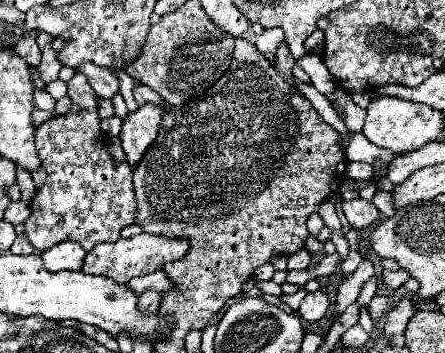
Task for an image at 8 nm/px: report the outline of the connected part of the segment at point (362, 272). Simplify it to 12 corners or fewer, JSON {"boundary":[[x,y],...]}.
{"boundary":[[363,259],[341,285],[335,315],[357,301],[363,285],[375,275]]}

